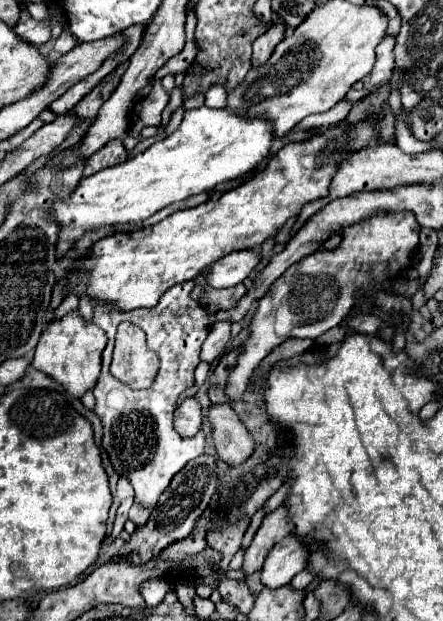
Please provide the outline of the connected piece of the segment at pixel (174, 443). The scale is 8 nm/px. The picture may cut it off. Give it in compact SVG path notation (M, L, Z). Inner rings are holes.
M193 281L179 283L171 287L155 307L133 309L129 313L113 309L109 303L107 307L103 307L101 301L93 305L93 323L97 323L109 337L109 343L103 351L103 369L93 389L97 399L95 413L103 421L103 447L109 453L115 471L129 475L135 489L135 499L151 509L155 507L161 491L165 491L165 487L169 485L169 479L177 471L181 471L181 467L185 467L191 459L203 455L207 443L207 437L201 430L191 439L183 439L173 429L173 413L177 399L183 391L195 385L193 371L199 365L201 345L209 333L207 311L189 297L193 287ZM121 321L131 321L143 327L143 331L147 333L147 347L155 351L161 359L161 367L149 389L133 391L125 383L111 377L110 364L117 325Z

